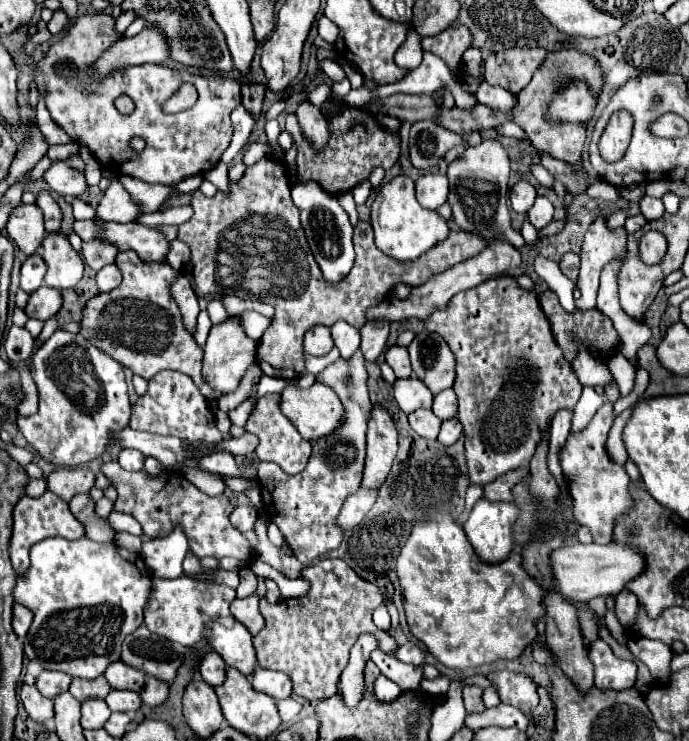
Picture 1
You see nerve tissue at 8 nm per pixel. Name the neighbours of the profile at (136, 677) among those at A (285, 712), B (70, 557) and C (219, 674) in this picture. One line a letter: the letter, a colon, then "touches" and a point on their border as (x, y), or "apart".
A: apart
B: touches (110, 664)
C: apart

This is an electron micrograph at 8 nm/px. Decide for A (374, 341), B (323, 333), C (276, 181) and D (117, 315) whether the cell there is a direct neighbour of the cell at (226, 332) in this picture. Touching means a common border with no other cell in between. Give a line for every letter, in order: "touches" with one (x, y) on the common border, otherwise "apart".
A: apart
B: apart
C: touches (255, 351)
D: touches (204, 378)

